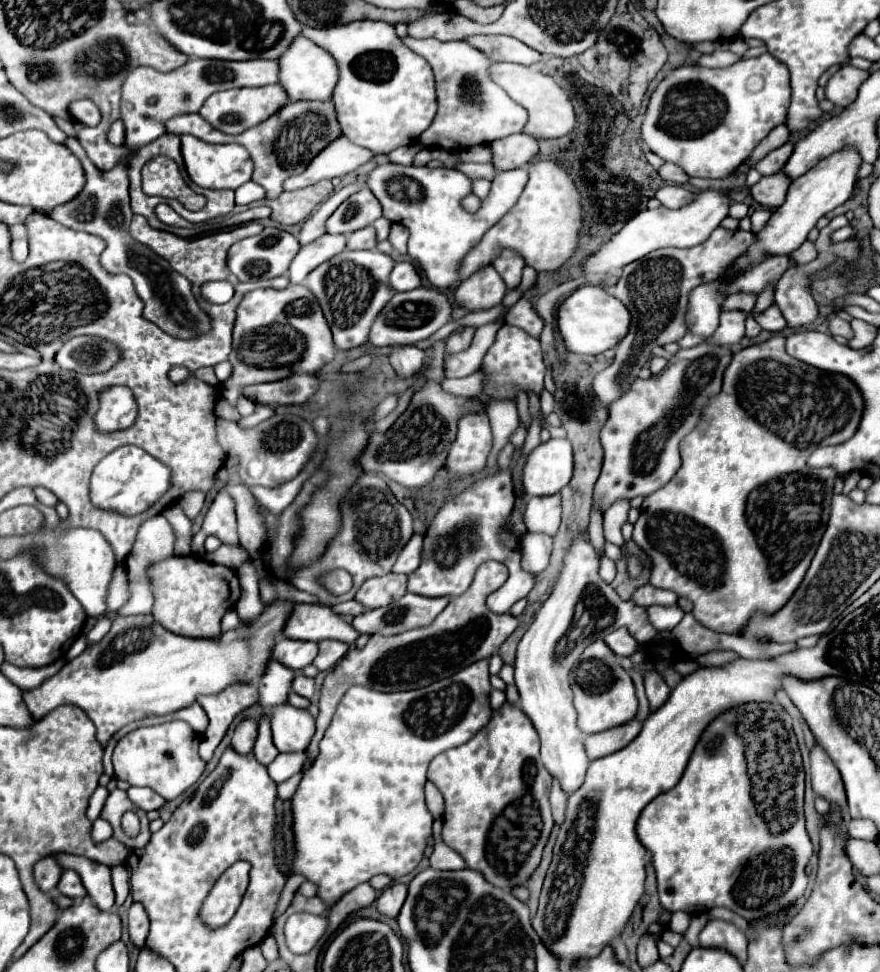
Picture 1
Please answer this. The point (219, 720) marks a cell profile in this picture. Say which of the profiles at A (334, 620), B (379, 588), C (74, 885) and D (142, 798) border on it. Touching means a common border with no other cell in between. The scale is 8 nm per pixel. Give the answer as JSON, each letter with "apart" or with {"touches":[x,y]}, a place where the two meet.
{"A":"apart","B":"apart","C":"apart","D":"apart"}

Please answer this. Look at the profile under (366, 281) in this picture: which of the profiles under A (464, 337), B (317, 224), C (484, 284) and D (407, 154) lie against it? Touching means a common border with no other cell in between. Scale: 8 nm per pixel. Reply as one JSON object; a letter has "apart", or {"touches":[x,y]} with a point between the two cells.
{"A":"apart","B":"apart","C":"apart","D":"apart"}

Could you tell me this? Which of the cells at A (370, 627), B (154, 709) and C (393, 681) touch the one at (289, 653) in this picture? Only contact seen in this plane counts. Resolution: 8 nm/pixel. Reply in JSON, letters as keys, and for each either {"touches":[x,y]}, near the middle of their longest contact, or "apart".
{"A":"apart","B":{"touches":[273,645]},"C":"apart"}

